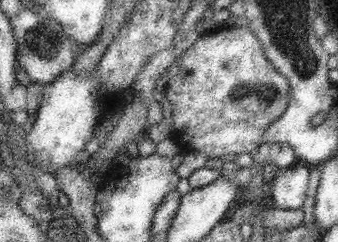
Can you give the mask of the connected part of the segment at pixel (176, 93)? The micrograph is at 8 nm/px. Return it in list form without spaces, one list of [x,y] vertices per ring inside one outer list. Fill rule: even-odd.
[[[216,24],[185,51],[176,75],[169,80],[163,92],[171,103],[173,139],[183,151],[194,149],[208,158],[233,158],[247,154],[261,144],[269,124],[273,124],[285,112],[289,91],[288,78],[273,68],[263,52],[261,41],[247,24]]]

